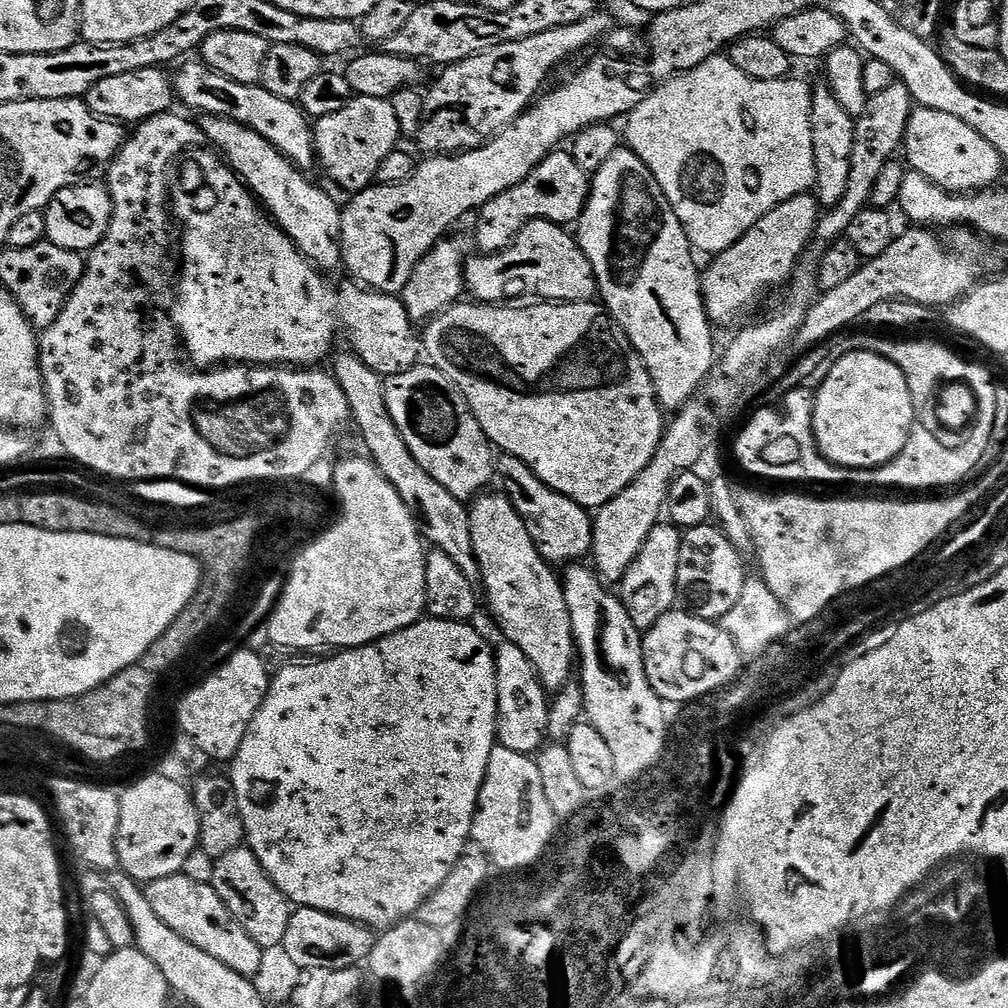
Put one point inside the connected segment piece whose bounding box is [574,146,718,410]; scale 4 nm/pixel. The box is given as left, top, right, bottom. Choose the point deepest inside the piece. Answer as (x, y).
(646, 278)

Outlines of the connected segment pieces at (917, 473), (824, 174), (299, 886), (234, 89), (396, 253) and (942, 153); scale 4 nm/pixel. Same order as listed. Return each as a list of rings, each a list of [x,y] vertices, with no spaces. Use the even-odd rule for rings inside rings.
[[[920,422],[912,425],[908,434],[906,446],[899,449],[892,460],[882,467],[865,468],[864,480],[869,488],[876,486],[896,486],[898,488],[910,488],[912,490],[923,488],[924,490],[938,490],[946,486],[952,486],[966,479],[985,459],[987,452],[982,448],[982,436],[978,440],[978,434],[982,434],[973,425],[966,436],[966,440],[956,448],[950,448],[942,444],[937,433],[930,432]]]
[[[820,82],[812,88],[812,141],[814,142],[814,170],[816,171],[816,183],[814,195],[816,203],[821,209],[827,210],[838,206],[842,202],[842,194],[846,194],[846,185],[850,178],[850,154],[852,153],[852,135],[856,129],[856,122],[853,116],[842,110],[838,98],[834,98],[831,88],[827,83]]]
[[[421,618],[416,623],[411,624],[409,628],[404,628],[400,632],[395,632],[389,636],[384,636],[380,640],[375,640],[373,644],[363,644],[360,648],[346,648],[337,651],[329,660],[320,660],[317,664],[292,664],[289,668],[284,668],[280,673],[271,677],[268,686],[268,697],[262,702],[260,709],[254,714],[246,734],[242,738],[242,746],[238,754],[230,762],[230,779],[240,807],[240,817],[244,823],[244,835],[246,837],[247,847],[252,849],[252,853],[258,858],[258,862],[266,870],[266,874],[275,884],[284,892],[293,905],[302,908],[313,908],[329,912],[339,916],[342,912],[348,912],[345,917],[347,920],[354,920],[357,924],[363,924],[373,930],[385,930],[391,928],[402,920],[409,919],[426,902],[426,898],[450,874],[450,870],[458,862],[458,858],[464,853],[464,849],[470,843],[472,835],[472,823],[474,814],[478,806],[478,798],[482,790],[482,782],[486,774],[486,762],[490,762],[492,749],[497,747],[496,739],[496,659],[494,657],[494,648],[490,643],[487,644],[478,633],[472,629],[473,625],[468,622],[458,620],[433,620],[431,618]]]
[[[192,62],[181,63],[174,72],[174,96],[179,103],[181,100],[186,107],[204,116],[221,116],[254,130],[301,170],[308,170],[311,164],[313,167],[317,163],[316,143],[312,137],[314,128],[299,103],[278,98],[263,86],[234,82],[213,72],[203,62],[188,63]]]
[[[493,138],[471,152],[421,159],[406,182],[373,183],[343,205],[340,214],[343,267],[349,268],[365,289],[403,293],[410,274],[414,274],[414,266],[449,235],[448,227],[459,216],[475,213],[498,194],[518,186],[532,169],[532,156],[524,148],[504,148],[504,140]],[[472,176],[484,176],[484,180],[472,180]]]
[[[919,106],[913,109],[902,150],[908,158],[907,165],[913,171],[953,194],[983,191],[997,185],[1002,178],[1004,161],[994,146],[960,118],[940,110]]]

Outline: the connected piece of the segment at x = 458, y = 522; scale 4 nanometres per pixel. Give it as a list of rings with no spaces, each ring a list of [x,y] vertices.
[[[355,354],[340,356],[336,360],[336,365],[330,368],[335,376],[338,386],[342,388],[342,394],[346,396],[348,410],[351,419],[356,420],[356,428],[360,431],[360,436],[364,439],[364,448],[373,464],[390,486],[402,498],[402,502],[412,511],[412,516],[416,524],[420,527],[421,537],[435,551],[446,554],[462,574],[474,586],[480,584],[480,567],[476,562],[476,555],[472,550],[472,539],[470,538],[470,522],[468,521],[469,509],[459,500],[447,492],[420,463],[410,454],[406,442],[402,442],[402,436],[398,434],[398,428],[388,413],[386,398],[384,397],[385,377],[379,376],[370,370],[360,357]]]

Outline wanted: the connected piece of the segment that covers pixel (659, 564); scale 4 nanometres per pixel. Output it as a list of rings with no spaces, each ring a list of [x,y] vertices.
[[[668,522],[658,524],[647,536],[646,542],[634,558],[618,584],[618,595],[630,620],[636,628],[645,632],[662,614],[671,611],[676,604],[678,554],[681,553],[681,531]]]

